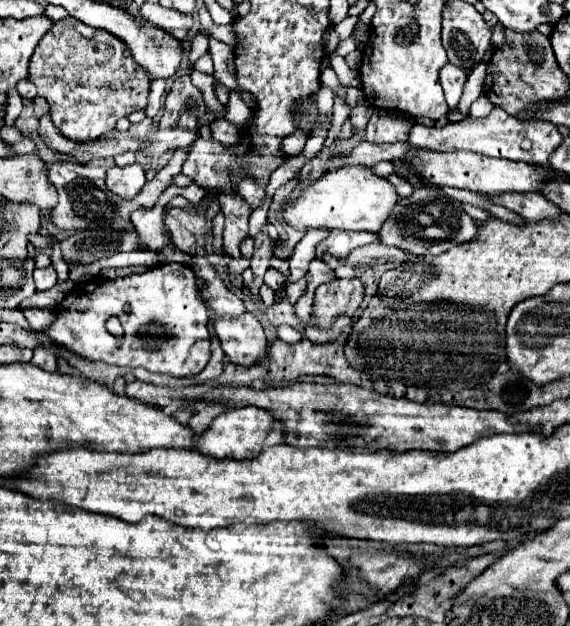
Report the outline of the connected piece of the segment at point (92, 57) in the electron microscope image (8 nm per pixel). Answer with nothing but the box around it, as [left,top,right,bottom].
[29,19,151,143]

